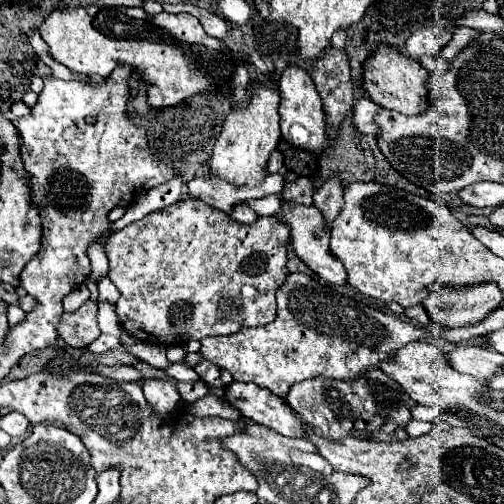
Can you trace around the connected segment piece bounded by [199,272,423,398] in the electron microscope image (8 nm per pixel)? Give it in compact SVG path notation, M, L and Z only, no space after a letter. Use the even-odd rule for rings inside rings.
M293 272L277 290L275 322L229 336L203 338L199 352L205 360L229 370L235 380L253 382L285 398L291 384L319 374L335 380L353 380L369 366L377 368L401 346L419 338L423 338L423 330L411 322L347 298L303 272Z

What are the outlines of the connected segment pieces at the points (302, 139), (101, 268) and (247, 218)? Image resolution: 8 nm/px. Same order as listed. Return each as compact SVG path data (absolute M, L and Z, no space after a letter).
M287 66L279 78L281 88L281 104L279 104L279 116L281 116L281 134L287 142L305 148L311 152L325 150L325 114L323 114L323 102L313 86L311 76L299 68L299 66Z
M99 238L89 246L89 260L91 260L91 266L93 266L93 272L91 272L91 280L97 282L101 276L107 274L107 256L105 256L105 246L99 242Z
M235 204L233 208L231 208L231 212L229 212L229 216L231 216L231 220L235 220L235 222L255 222L255 218L257 218L257 214L249 208L249 206L245 206L245 204Z

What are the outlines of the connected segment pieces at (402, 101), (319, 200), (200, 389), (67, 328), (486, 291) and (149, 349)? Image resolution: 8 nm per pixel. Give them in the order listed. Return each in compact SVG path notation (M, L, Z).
M383 46L383 50L375 50L375 54L371 54L371 58L367 58L367 62L363 64L361 86L365 90L365 96L373 100L377 106L413 116L413 114L421 114L429 106L427 78L429 78L429 72L417 60L405 54L399 54L389 46Z
M331 176L323 186L319 186L317 192L313 194L313 204L315 204L315 208L319 208L323 212L327 224L331 226L331 222L339 216L341 206L343 206L341 178Z
M181 382L181 384L177 384L177 390L185 402L195 402L195 400L203 398L205 394L209 394L209 388L205 382L197 382L197 384Z
M87 300L75 312L63 312L59 322L59 336L73 348L85 348L95 338L99 338L101 330L97 326L97 304Z
M483 282L479 286L427 286L429 296L423 300L427 314L443 328L457 328L457 326L475 326L489 316L501 304L501 290L495 282Z
M133 342L133 344L125 344L127 352L141 358L143 362L149 362L155 368L167 368L169 360L165 356L165 346L159 344L145 344L145 342Z

